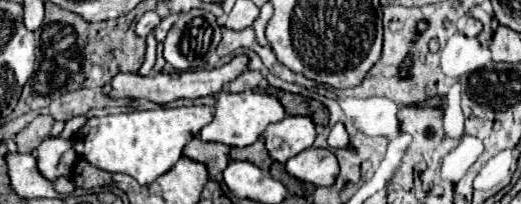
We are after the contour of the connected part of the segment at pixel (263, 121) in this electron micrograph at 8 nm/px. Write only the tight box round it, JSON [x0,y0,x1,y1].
[199,92,285,146]

